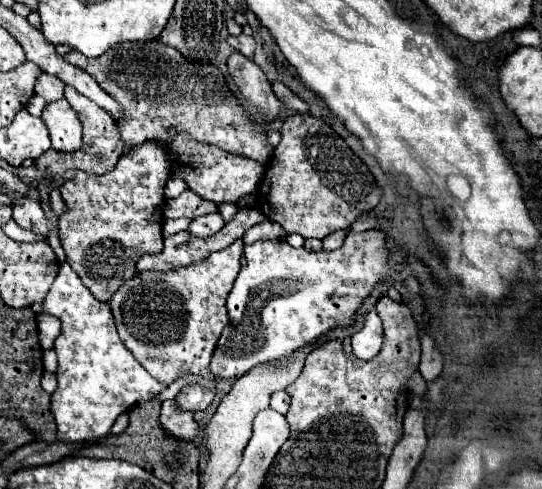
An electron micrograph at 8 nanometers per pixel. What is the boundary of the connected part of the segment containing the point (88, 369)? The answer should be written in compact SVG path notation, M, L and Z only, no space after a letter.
M63 262L59 274L43 302L43 314L61 320L61 334L53 350L59 358L57 390L51 396L51 412L59 426L57 438L63 442L93 442L109 434L119 414L129 412L139 402L157 400L167 388L159 384L119 342L111 310L95 300L79 280L77 272Z

